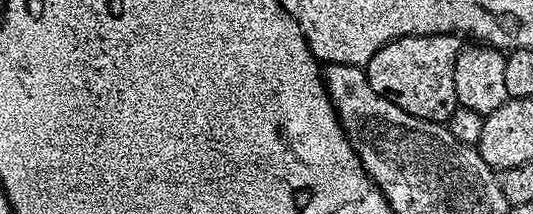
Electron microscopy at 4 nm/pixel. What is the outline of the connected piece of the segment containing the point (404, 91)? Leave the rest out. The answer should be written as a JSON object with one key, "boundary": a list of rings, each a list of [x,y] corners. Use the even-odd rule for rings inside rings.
{"boundary":[[[415,34],[409,38],[395,38],[374,52],[369,60],[366,73],[370,88],[398,104],[398,108],[410,112],[410,116],[424,118],[427,122],[447,123],[458,105],[454,92],[454,64],[461,49],[462,42],[456,34]]]}

